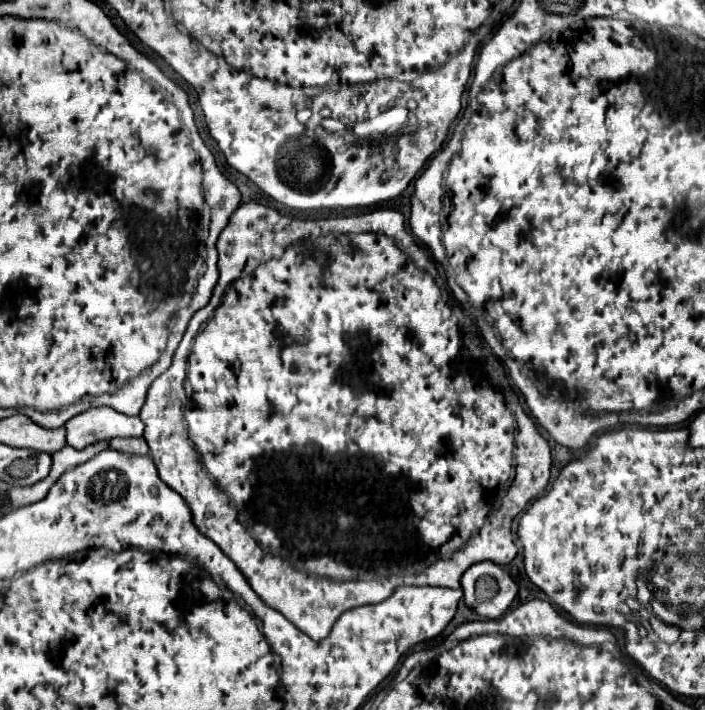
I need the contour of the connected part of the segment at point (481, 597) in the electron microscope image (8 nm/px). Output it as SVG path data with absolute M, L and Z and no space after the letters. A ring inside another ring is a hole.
M474 564L460 580L464 604L482 618L500 618L518 594L512 576L498 564Z

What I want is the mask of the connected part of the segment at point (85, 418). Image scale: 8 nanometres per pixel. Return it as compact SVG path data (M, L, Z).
M102 406L86 410L66 422L66 444L82 450L100 440L112 438L138 438L144 432L144 424L138 416L126 416L114 408Z

